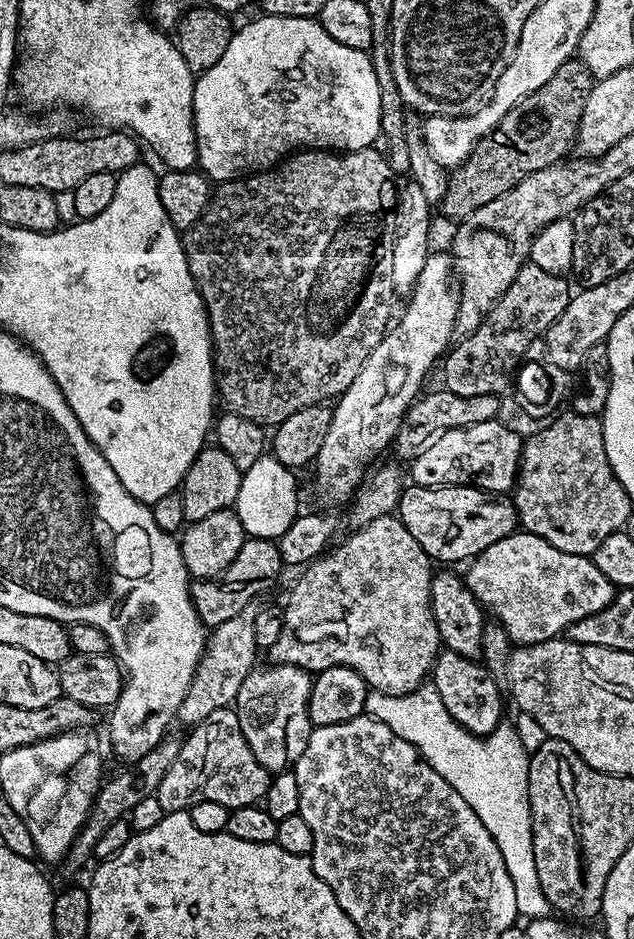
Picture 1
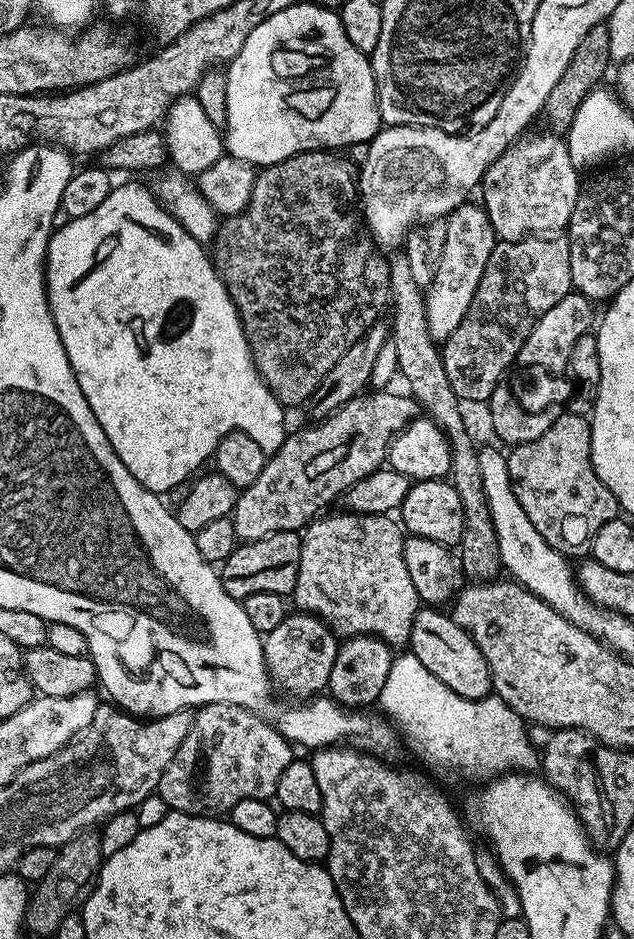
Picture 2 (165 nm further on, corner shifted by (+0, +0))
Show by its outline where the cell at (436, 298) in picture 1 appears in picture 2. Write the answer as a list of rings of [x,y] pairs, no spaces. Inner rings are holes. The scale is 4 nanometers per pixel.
[[[472,203],[459,204],[444,220],[446,246],[442,246],[442,262],[438,262],[438,274],[434,274],[434,282],[430,282],[424,292],[429,334],[437,342],[448,340],[450,334],[458,330],[458,322],[466,318],[466,310],[470,310],[470,302],[474,302],[474,290],[478,290],[478,282],[482,282],[486,262],[490,262],[490,254],[498,243],[487,212],[479,203]]]

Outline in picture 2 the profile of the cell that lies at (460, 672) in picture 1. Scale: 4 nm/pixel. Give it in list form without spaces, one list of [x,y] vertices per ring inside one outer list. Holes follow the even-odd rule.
[[[432,606],[421,607],[414,618],[407,647],[418,658],[418,662],[422,662],[422,666],[426,666],[434,678],[446,682],[454,694],[477,700],[492,692],[492,675],[482,650],[478,650],[474,638],[470,638],[470,634],[466,634],[466,630],[462,630],[462,626],[458,626],[458,622],[454,622],[447,611]]]

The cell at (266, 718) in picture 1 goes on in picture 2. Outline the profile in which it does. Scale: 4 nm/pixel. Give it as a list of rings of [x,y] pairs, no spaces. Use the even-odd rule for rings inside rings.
[[[293,611],[283,622],[263,637],[264,659],[268,662],[268,675],[280,684],[292,698],[315,698],[325,691],[330,682],[330,670],[340,644],[338,637],[319,616]]]

